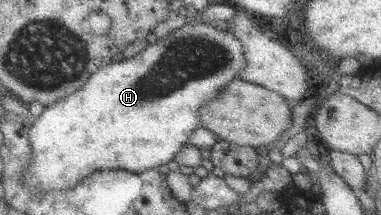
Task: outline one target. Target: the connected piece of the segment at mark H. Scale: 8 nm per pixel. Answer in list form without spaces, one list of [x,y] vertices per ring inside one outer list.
[[[187,22],[168,37],[148,44],[139,54],[104,67],[81,90],[45,107],[29,131],[32,153],[23,171],[23,181],[33,193],[52,193],[74,189],[84,178],[100,170],[142,173],[170,163],[189,142],[193,131],[203,125],[201,107],[215,100],[234,79],[240,79],[246,65],[245,48],[232,31]]]

